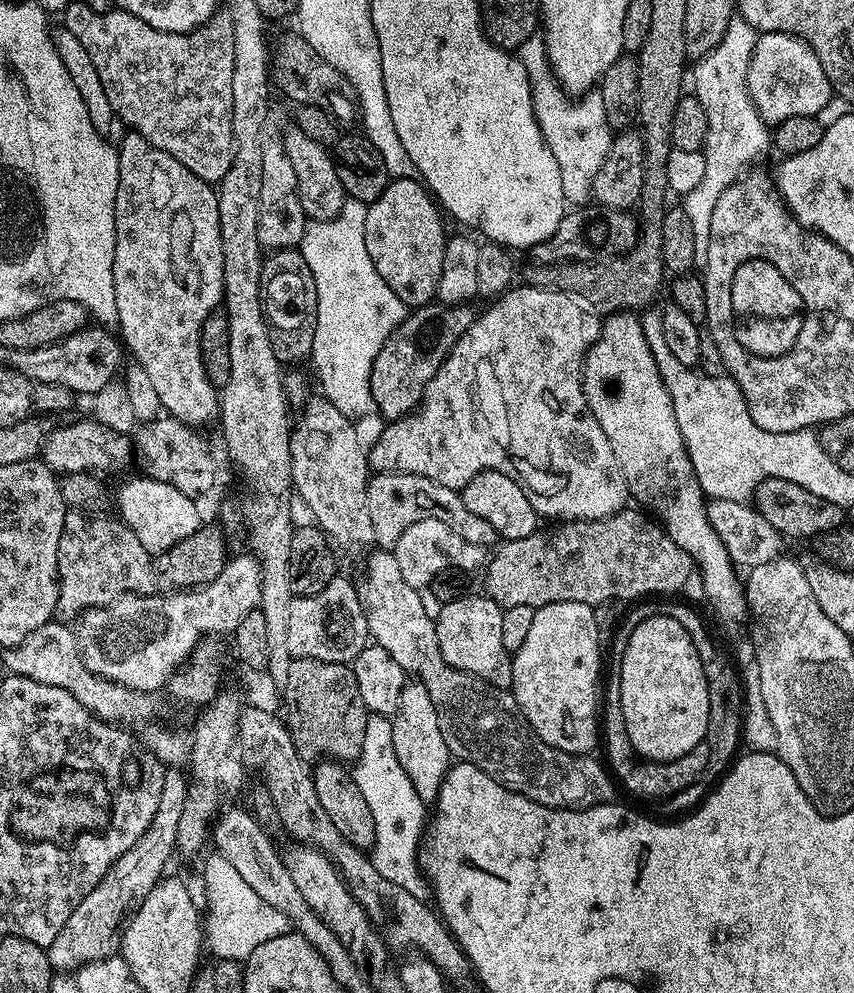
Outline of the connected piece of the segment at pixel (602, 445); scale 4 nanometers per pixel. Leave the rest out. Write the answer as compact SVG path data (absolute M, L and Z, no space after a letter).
M513 286L499 297L484 313L477 315L471 326L462 334L459 342L452 347L450 354L442 362L438 374L426 386L424 399L418 407L403 416L400 420L391 421L388 429L373 442L372 448L367 449L368 466L373 473L377 472L405 472L406 474L418 474L422 478L430 478L442 486L450 486L457 490L466 486L470 478L474 478L480 472L501 472L506 478L514 478L518 486L530 498L530 506L534 506L537 517L549 516L552 522L571 522L573 520L601 520L607 516L613 516L616 512L625 511L629 503L630 493L628 481L625 480L618 462L614 458L614 450L610 450L610 442L606 434L602 434L602 426L594 418L594 414L588 409L588 403L584 397L584 358L592 349L592 344L600 336L601 317L584 301L577 296L571 296L565 292L557 292L551 288L534 288L531 286Z

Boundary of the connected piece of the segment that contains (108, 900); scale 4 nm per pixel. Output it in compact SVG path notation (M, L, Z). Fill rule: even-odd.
M169 771L164 777L162 798L158 798L158 810L154 814L150 826L146 826L146 834L142 834L142 838L138 838L138 842L134 842L134 846L130 846L130 850L126 850L126 854L122 854L122 858L118 858L118 862L114 862L114 866L110 866L110 870L102 878L102 882L98 882L98 886L94 886L94 890L90 890L90 894L86 894L86 898L82 898L82 902L78 902L74 914L70 914L70 918L66 918L66 926L62 926L62 930L58 930L58 938L54 938L52 945L46 949L51 967L57 973L72 974L84 964L95 960L105 960L107 956L113 955L117 951L122 929L129 915L136 911L139 904L146 898L146 894L150 894L150 890L154 890L154 886L160 883L165 875L164 867L167 866L168 859L174 856L178 838L178 822L182 818L182 810L188 801L189 783L185 777L183 780L176 772L179 771Z

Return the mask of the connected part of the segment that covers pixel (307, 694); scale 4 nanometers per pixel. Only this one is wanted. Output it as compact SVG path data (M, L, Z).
M314 658L293 659L282 692L288 707L288 733L301 760L319 762L331 758L354 762L360 757L370 716L358 694L358 682L349 665Z

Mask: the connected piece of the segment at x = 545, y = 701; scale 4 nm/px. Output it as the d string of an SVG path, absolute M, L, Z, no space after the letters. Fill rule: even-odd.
M554 602L536 609L534 622L530 626L527 637L522 641L522 646L512 656L512 697L518 702L522 714L530 722L530 726L550 746L554 746L563 752L574 752L577 754L588 754L593 751L592 747L598 744L598 685L602 680L602 660L600 664L600 639L602 633L600 623L597 620L597 609L591 604L582 602Z

